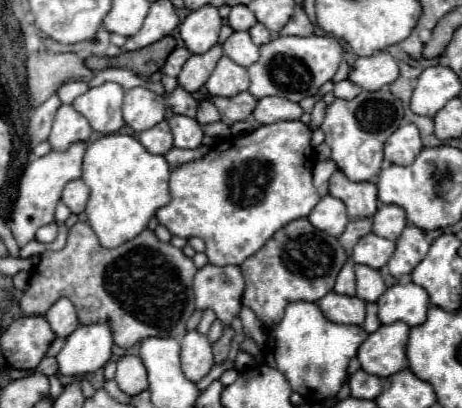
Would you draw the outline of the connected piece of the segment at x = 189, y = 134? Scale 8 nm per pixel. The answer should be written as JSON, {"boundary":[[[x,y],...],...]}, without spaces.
{"boundary":[[[171,116],[169,126],[173,132],[173,146],[177,148],[197,148],[203,140],[203,130],[197,120],[187,116]]]}

